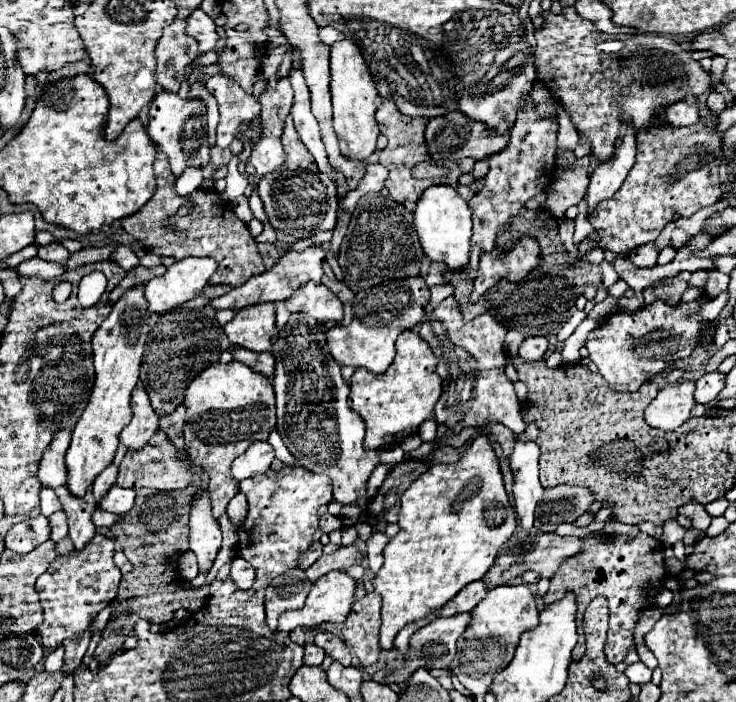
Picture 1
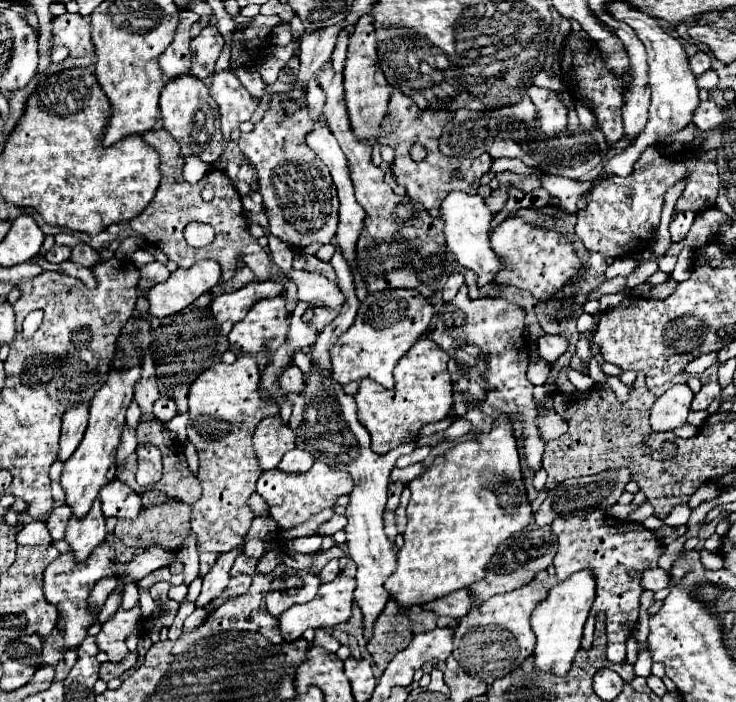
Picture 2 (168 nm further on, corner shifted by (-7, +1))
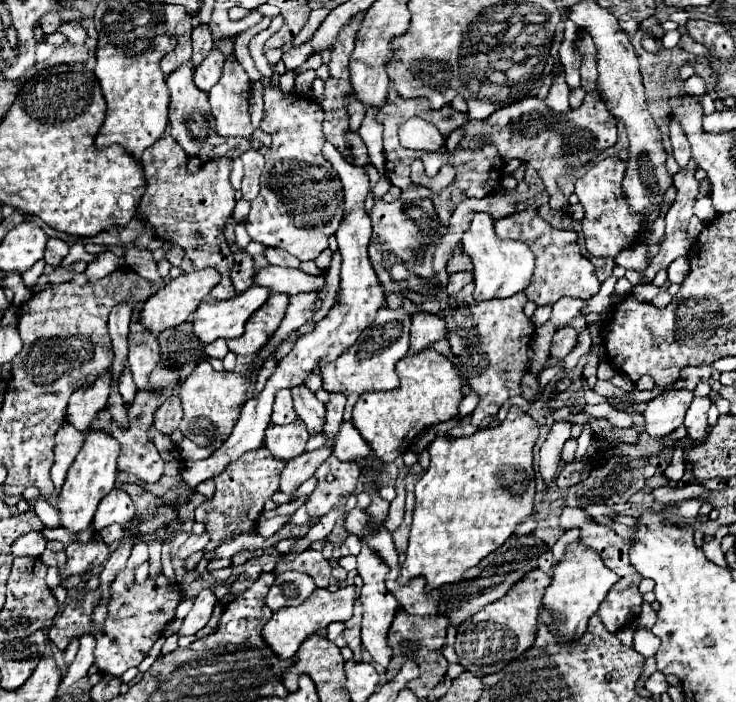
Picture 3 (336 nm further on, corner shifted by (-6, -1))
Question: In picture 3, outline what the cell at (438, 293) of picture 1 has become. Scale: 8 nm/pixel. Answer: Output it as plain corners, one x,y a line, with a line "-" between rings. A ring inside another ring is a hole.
457,272
457,274
451,274
449,276
449,282
447,282
447,294
457,294
465,284
469,284
473,280
473,276
469,272

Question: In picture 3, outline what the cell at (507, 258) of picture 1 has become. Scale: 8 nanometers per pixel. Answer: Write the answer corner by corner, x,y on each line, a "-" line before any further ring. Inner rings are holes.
533,208
515,212
507,218
499,218
495,222
495,234
501,240
519,240
531,248
537,266
535,266
535,272
531,276
527,290
523,292
537,306
553,306
563,296
591,298
599,292
599,280
595,276
595,268
585,256
581,256
579,246
577,246
577,234
551,228
543,218
537,216

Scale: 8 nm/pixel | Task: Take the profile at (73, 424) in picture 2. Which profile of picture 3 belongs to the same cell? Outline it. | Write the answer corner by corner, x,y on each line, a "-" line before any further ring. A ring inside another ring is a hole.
111,370
103,374
103,378
97,378
91,386
79,388
67,406
67,422
79,430
87,432
93,418
105,408
107,398
109,398
109,384
111,384

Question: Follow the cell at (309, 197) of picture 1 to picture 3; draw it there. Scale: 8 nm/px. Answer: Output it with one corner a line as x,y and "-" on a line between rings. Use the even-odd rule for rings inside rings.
277,14
271,18
267,30
255,34
249,42
251,58
255,68
261,72
265,114
259,124
273,142
265,152
265,166
261,174
261,190
255,200
251,200
251,212
247,216
247,232
251,240
269,246
281,248
299,260
315,260
325,248
327,240
339,228
343,218
343,188
331,164
323,158
321,148
325,142
321,122
325,118
321,106
315,100
305,96
283,96
275,88
271,66
263,54
265,40
277,32
283,24
283,16

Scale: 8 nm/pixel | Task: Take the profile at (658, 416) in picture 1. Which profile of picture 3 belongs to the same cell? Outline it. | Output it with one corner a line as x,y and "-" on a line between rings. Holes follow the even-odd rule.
671,390
649,400
647,410
643,412
647,434
653,438
663,438
683,424
687,406
693,400
689,390

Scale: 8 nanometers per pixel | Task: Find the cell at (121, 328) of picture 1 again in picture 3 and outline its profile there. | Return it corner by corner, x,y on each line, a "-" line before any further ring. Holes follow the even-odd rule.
89,430
85,436
85,442
71,464
65,484
59,494
59,512
61,512
61,526
81,532
91,526
93,514
97,510
97,504
105,494
109,494
115,486
115,474
117,474
117,456
119,456
119,442
103,432
103,430

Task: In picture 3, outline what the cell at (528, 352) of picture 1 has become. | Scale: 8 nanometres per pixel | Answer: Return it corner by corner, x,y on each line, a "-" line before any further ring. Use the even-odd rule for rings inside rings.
565,326
565,328
559,328
553,336
553,342
551,342
551,356
555,358
565,358
571,348
577,344
577,334
571,326

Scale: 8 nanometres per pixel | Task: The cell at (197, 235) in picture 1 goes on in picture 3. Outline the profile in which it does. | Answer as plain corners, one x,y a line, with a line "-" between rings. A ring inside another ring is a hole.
171,136
159,138
151,144
143,156
141,164
145,170
147,190
137,206
137,220
145,222
153,228
155,236
169,244
179,244
185,250
181,268
183,272
193,272
201,268
215,268
221,274
219,286
211,292
211,298
225,300
235,296
235,290
229,280
229,270
233,262
233,254
225,242
223,230
227,220
233,216
233,186
229,182
231,160
229,158
215,158
201,166
197,174
187,174
187,154
-
195,232
203,234
203,242
195,240

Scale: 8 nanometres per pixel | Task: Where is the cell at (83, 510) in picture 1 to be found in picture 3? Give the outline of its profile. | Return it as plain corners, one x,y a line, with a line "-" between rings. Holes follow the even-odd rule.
93,534
89,542
69,544
65,548
65,554
67,554
67,566
61,570
61,576
73,576
97,568
109,556
109,548
101,538
97,538
97,534

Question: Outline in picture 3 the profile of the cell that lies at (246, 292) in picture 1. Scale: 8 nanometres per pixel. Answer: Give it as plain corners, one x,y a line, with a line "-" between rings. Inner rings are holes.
249,286
245,292
229,300
203,302
193,314
195,336
209,344
215,338
237,338
243,334
243,326
249,316
259,310
269,298
271,290
265,286

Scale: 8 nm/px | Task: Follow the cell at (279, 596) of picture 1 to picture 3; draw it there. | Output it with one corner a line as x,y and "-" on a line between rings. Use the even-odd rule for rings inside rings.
301,572
277,574
267,594
267,606
273,612
285,606
299,606
313,594
315,588
317,586
309,574
301,574

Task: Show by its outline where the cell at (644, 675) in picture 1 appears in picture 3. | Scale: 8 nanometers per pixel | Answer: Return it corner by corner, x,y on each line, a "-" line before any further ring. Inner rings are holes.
637,630
633,636
633,648
643,656
643,658
653,658
659,650
659,638
651,634
651,630

